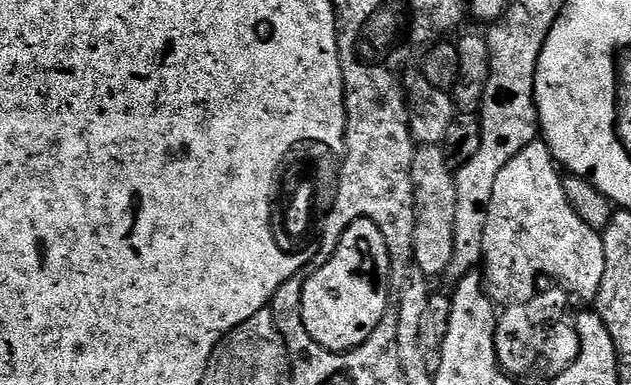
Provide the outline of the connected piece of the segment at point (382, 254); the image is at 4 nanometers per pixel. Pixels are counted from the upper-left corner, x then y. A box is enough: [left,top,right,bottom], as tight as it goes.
[301,220,391,352]

